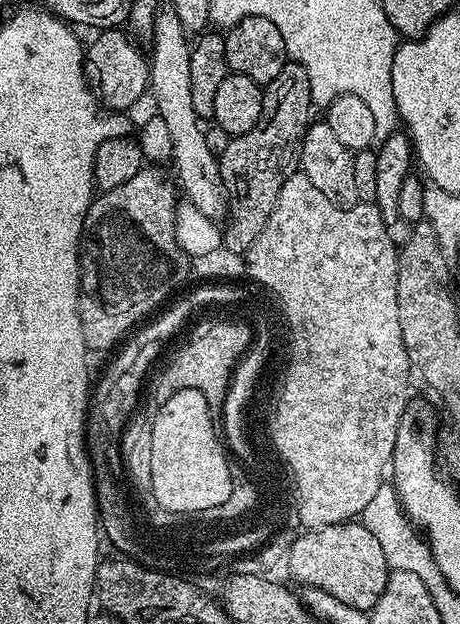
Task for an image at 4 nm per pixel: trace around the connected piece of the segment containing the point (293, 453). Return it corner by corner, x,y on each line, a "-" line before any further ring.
294,173
287,177
287,181
283,181
283,189
279,189
279,197
275,201
275,209
271,209
271,217
267,217
267,225
263,225
263,229
259,233
259,237
255,237
255,241
250,245
246,252
245,259
249,261
250,280
256,283
268,283
269,287
276,288
277,292
281,293
281,298
285,299
285,304
288,304
289,315
293,315
293,331
297,331
297,355
293,355
293,371
289,371
289,387
285,387
285,399
281,399
281,411
277,411
277,427
273,427
273,431
277,431
277,447
281,447
281,455
285,455
285,459
289,459
290,466
293,466
293,471
297,471
295,486
297,500
297,515
301,518
301,527
308,529
311,527
322,527
323,525
335,525
336,523
347,523
356,520
360,517
370,500
374,499
375,493
379,487
387,483
387,472
390,470
393,462
393,450
395,449
395,437
397,430
401,424
401,419
405,416
409,399
409,371
411,375
411,364
409,354
403,345
403,329
399,329
399,305
397,304
397,257
399,254
398,244
393,244
391,229
383,221
381,210
377,208
376,203
357,202
353,208
339,208
332,204
329,197
323,196
315,189
308,177
302,173

